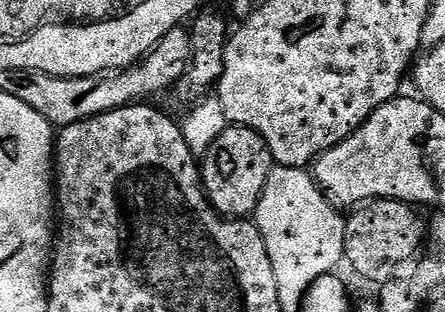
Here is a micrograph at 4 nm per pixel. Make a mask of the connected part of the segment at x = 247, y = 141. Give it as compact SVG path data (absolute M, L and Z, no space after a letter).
M227 125L201 156L202 185L213 207L230 217L250 217L274 166L274 158L260 133L248 127Z

